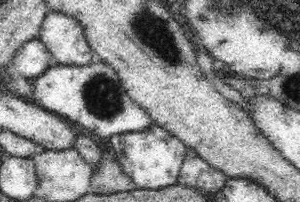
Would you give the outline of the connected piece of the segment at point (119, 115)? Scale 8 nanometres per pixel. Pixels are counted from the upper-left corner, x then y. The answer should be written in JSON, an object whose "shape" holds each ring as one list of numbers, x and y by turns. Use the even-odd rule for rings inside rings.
{"shape":[[98,59,80,67,52,64,33,79,32,98,38,106,76,125,81,132,100,137,144,131,154,125,148,112,124,91,114,68]]}

